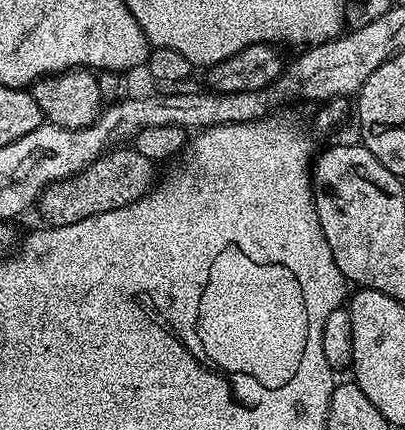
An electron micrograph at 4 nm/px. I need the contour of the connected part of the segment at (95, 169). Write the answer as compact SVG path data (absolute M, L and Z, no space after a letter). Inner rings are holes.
M124 149L109 150L76 175L51 183L38 200L38 208L44 214L43 222L53 227L74 225L74 221L86 221L86 217L122 209L152 190L158 179L157 164L135 149L120 150Z

